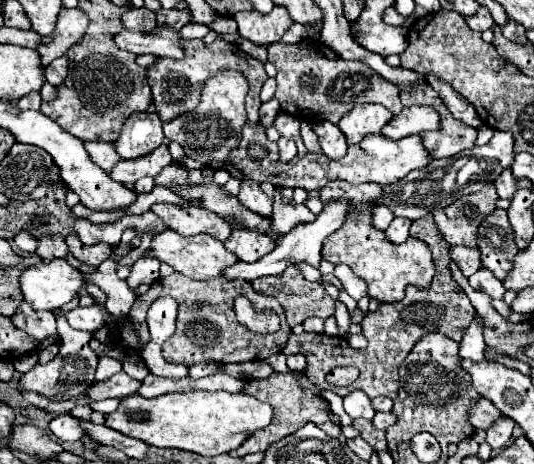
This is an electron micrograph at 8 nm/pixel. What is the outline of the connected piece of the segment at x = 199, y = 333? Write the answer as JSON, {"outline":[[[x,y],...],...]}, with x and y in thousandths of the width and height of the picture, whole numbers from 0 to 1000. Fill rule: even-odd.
{"outline":[[[324,586],[320,595],[290,603],[268,638],[257,638],[257,647],[242,672],[242,685],[249,690],[249,711],[257,716],[257,746],[234,746],[230,733],[219,733],[234,763],[260,763],[260,746],[272,746],[283,733],[272,681],[275,681],[275,664],[283,659],[283,651],[298,638],[324,638],[335,655],[328,720],[301,750],[309,780],[320,780],[320,784],[361,789],[365,780],[421,780],[425,784],[425,780],[466,780],[466,776],[481,776],[481,772],[496,776],[496,772],[526,759],[545,720],[545,707],[534,694],[534,672],[530,672],[526,655],[511,638],[478,629],[470,621],[470,608],[459,608],[459,603],[429,608],[421,599],[361,603],[361,599],[339,595],[335,586]],[[448,634],[463,638],[466,647],[504,647],[504,664],[515,668],[519,681],[526,685],[526,707],[511,720],[474,720],[455,698],[448,698],[440,685],[440,672],[436,672],[436,647]]]}

